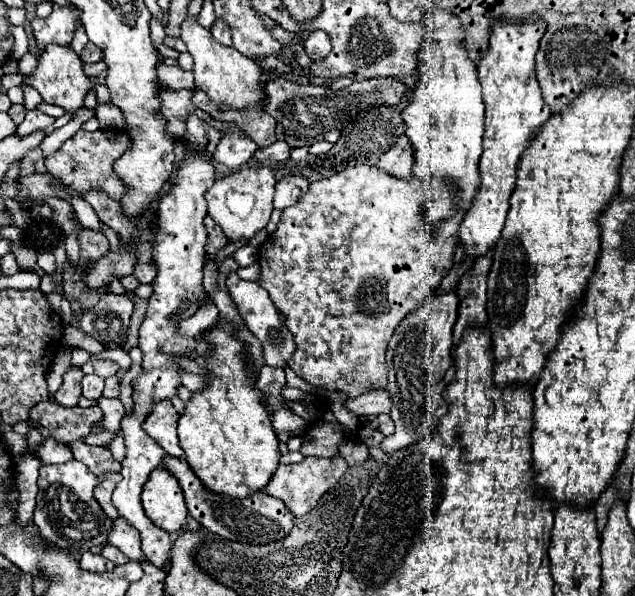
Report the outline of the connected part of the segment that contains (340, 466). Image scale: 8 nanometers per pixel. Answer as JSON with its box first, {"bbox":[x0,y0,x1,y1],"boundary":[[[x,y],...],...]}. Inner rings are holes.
{"bbox":[264,457,348,517],"boundary":[[[306,457],[304,461],[294,463],[294,465],[280,463],[280,467],[272,475],[270,483],[264,487],[264,493],[272,495],[276,499],[282,499],[284,505],[288,507],[288,511],[292,511],[294,517],[300,517],[300,515],[306,515],[320,501],[320,497],[342,479],[346,469],[348,469],[348,465],[342,457],[332,457],[332,459]]]}

